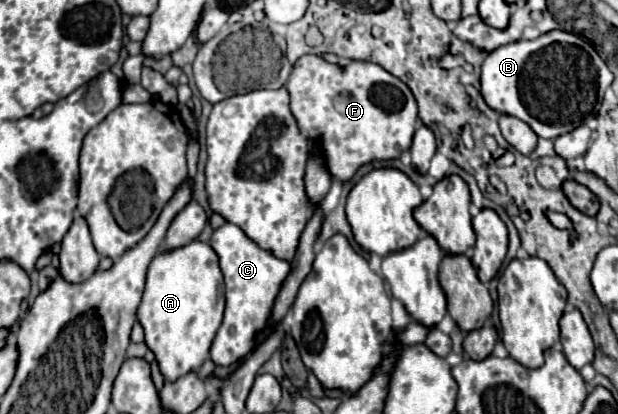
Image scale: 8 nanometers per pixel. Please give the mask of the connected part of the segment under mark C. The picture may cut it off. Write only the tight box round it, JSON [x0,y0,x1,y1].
[209,223,291,365]

